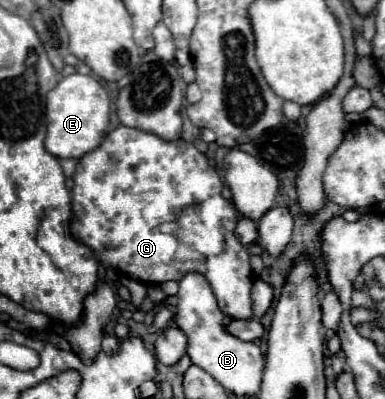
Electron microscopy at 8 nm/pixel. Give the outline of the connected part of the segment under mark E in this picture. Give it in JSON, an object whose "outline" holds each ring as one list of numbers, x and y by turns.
{"outline":[[72,73,62,77,60,83,48,93,46,103,46,119,48,119,48,133,44,147,54,157,70,157,80,159,84,153,98,147,102,135,106,135,110,115,110,99,100,85,100,81,92,75]]}

